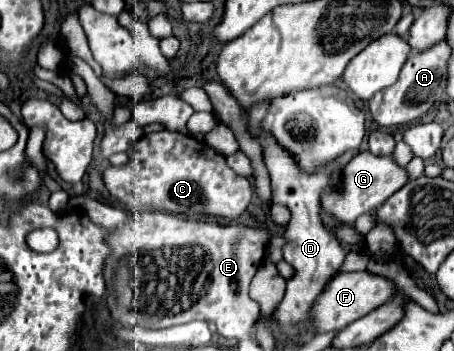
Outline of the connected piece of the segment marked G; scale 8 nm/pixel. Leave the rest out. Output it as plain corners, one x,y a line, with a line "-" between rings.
361,152
343,168
343,188
341,192
325,190
321,202
323,210
329,212
335,220
353,224
361,214
379,208
389,196
401,190
409,182
409,172
401,168
391,156
373,156
369,152

